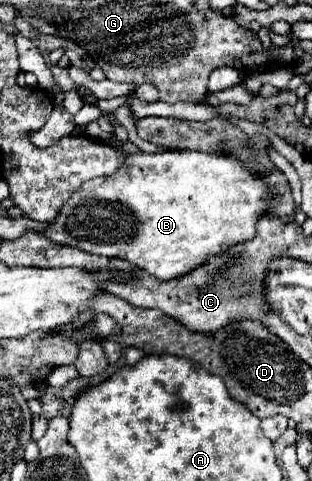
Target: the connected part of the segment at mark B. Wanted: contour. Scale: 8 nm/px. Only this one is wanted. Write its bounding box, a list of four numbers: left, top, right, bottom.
[44,150,268,280]

